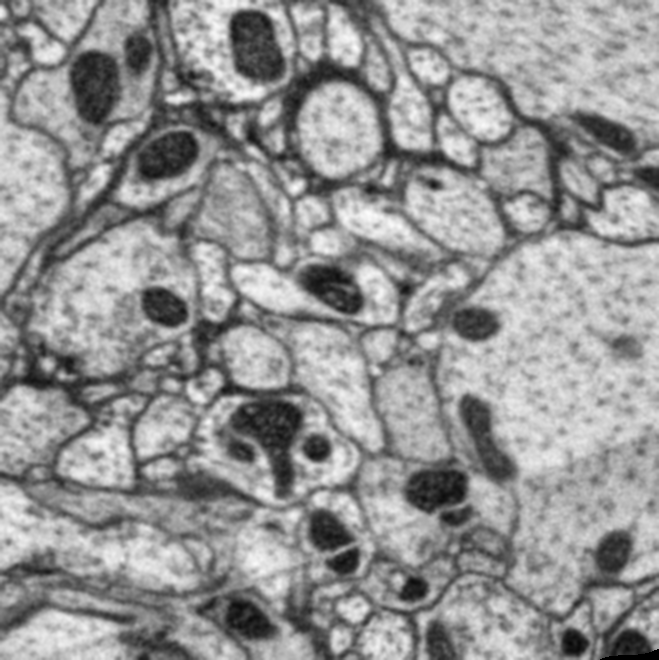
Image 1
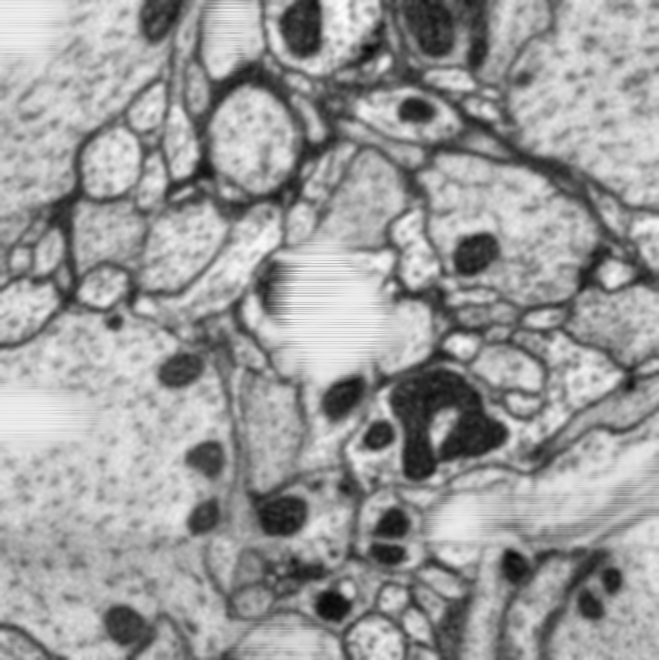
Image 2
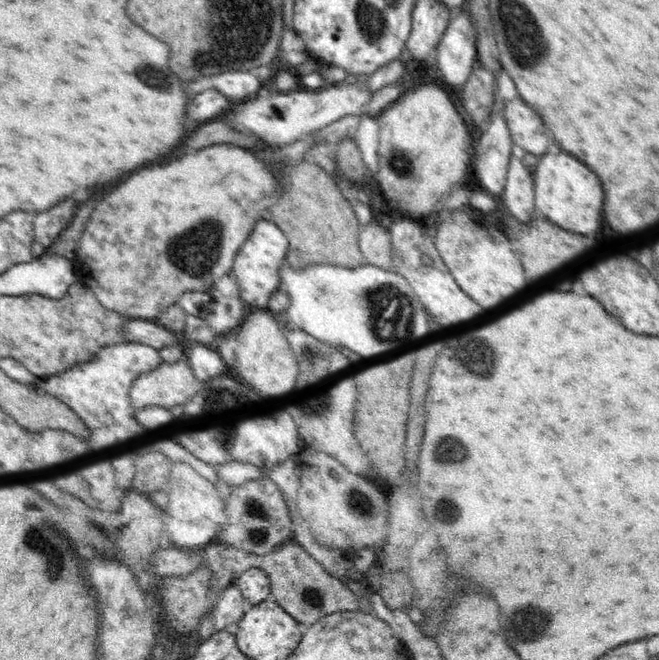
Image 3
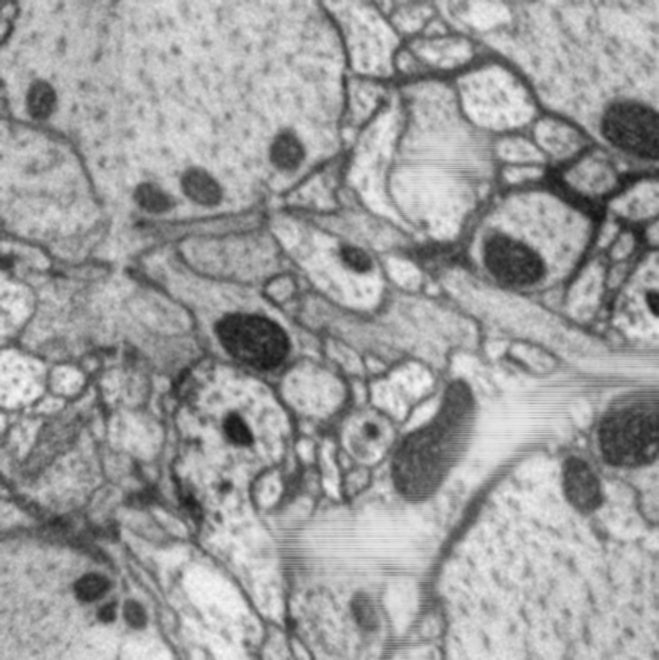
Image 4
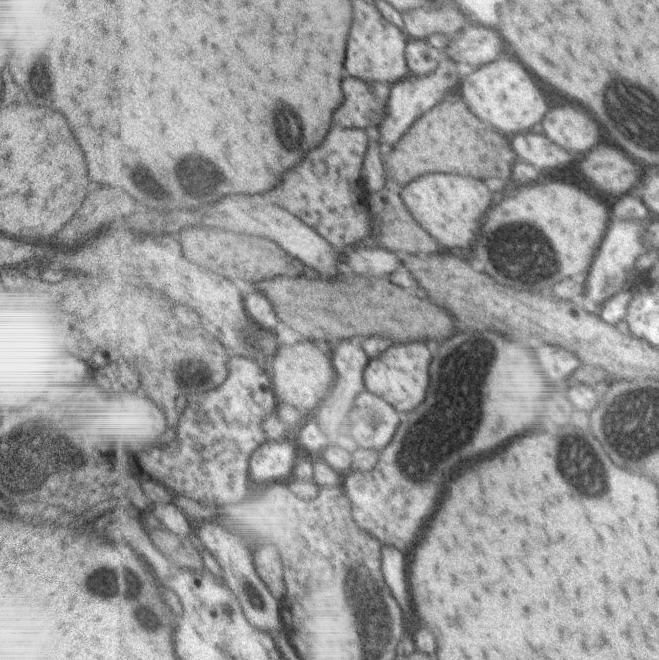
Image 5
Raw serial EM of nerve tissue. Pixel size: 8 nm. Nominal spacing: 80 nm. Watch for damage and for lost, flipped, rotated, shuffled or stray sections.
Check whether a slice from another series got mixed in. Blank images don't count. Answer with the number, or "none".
none

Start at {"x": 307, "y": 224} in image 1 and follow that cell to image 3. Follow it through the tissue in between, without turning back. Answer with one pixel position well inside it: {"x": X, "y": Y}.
{"x": 376, "y": 245}

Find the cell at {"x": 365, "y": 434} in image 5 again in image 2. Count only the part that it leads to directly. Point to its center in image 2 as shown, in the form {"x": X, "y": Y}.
{"x": 480, "y": 294}

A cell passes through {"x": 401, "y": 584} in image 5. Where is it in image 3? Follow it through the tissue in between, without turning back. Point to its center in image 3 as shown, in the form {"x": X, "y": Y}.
{"x": 50, "y": 274}

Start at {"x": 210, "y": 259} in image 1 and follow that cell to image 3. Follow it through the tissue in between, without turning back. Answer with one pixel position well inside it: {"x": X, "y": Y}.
{"x": 256, "y": 266}

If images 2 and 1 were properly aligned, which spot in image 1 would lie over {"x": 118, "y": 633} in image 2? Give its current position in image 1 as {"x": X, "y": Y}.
{"x": 627, "y": 547}

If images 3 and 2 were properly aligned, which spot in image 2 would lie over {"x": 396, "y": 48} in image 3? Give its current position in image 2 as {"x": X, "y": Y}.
{"x": 276, "y": 41}

